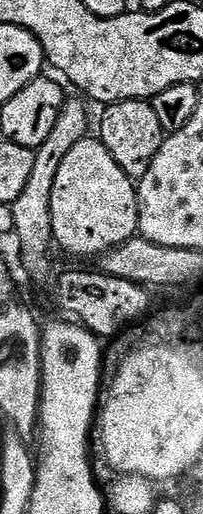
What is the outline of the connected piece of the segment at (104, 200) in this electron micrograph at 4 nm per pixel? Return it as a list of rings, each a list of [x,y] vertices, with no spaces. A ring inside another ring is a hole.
[[[88,137],[82,139],[77,145],[73,145],[72,151],[65,156],[65,161],[61,161],[61,169],[57,169],[57,181],[53,181],[53,201],[51,202],[53,209],[53,233],[55,234],[55,243],[63,246],[71,255],[80,255],[81,258],[87,259],[90,255],[102,257],[111,251],[114,247],[119,247],[125,241],[136,238],[139,230],[139,193],[136,184],[124,173],[121,165],[117,165],[117,161],[113,161],[113,157],[109,153],[109,149],[105,149],[105,145],[99,142],[98,138]]]

